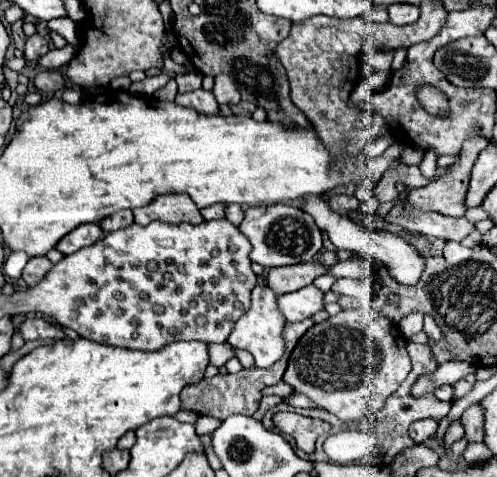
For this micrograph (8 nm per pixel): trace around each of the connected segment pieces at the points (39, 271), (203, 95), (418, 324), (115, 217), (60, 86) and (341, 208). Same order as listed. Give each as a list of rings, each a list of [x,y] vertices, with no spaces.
[[[45,256],[31,258],[27,262],[27,266],[23,268],[23,280],[27,282],[27,286],[37,286],[51,268],[53,268],[53,262],[49,258],[45,258]]]
[[[203,88],[195,90],[195,92],[187,92],[187,94],[177,94],[175,102],[179,106],[185,106],[185,108],[193,108],[197,110],[199,114],[205,114],[205,116],[213,116],[213,114],[219,114],[219,104],[213,96],[213,92],[207,92]]]
[[[419,312],[409,314],[409,318],[405,318],[405,320],[399,324],[399,330],[403,332],[405,338],[411,338],[413,334],[421,332],[421,330],[423,330],[423,314],[419,314]]]
[[[119,210],[107,218],[103,218],[99,222],[99,226],[103,228],[103,232],[111,232],[111,230],[119,230],[123,226],[129,226],[133,224],[133,212],[131,210]]]
[[[43,70],[35,76],[35,86],[41,92],[57,92],[65,90],[65,78],[57,70]]]
[[[331,192],[327,198],[329,198],[331,208],[333,208],[333,210],[337,210],[339,214],[347,214],[349,210],[359,208],[359,198],[357,198],[357,196],[347,196],[347,194]]]

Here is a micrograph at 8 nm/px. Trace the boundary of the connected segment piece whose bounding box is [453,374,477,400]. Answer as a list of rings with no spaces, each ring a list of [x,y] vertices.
[[[467,374],[465,378],[461,378],[459,382],[455,382],[453,384],[453,388],[455,388],[455,394],[453,394],[453,398],[457,400],[457,398],[461,398],[461,396],[465,396],[465,394],[469,394],[471,390],[473,390],[473,384],[477,382],[477,378],[475,378],[475,374]]]

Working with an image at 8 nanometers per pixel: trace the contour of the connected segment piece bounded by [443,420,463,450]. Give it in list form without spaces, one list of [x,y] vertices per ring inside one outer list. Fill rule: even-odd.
[[[455,420],[455,422],[449,426],[447,434],[445,434],[445,440],[443,440],[445,450],[447,450],[447,448],[451,448],[451,444],[453,444],[455,440],[461,440],[461,438],[463,438],[463,426],[461,426],[461,422],[459,422],[459,420]]]

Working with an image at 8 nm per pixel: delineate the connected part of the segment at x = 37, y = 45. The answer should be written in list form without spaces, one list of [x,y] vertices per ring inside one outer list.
[[[33,34],[27,38],[25,42],[25,58],[27,60],[37,60],[39,56],[43,56],[49,50],[49,42],[45,38],[41,38],[39,34]]]

